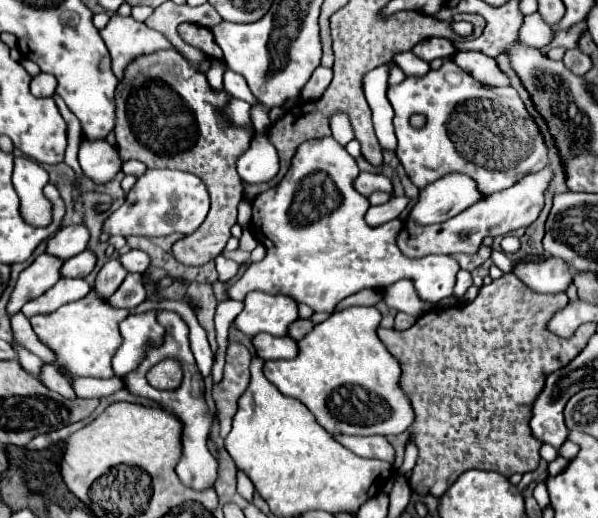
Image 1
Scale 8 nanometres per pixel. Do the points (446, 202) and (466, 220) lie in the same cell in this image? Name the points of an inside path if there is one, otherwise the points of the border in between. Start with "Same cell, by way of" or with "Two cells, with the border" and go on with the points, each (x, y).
Two cells, with the border (406, 221), (412, 221), (422, 226), (442, 223), (453, 218), (462, 210), (473, 206), (483, 197)

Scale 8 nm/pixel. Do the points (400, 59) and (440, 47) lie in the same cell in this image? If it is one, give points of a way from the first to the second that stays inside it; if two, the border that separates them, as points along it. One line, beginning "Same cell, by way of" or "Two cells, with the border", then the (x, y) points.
Two cells, with the border (410, 52), (414, 53), (414, 56), (417, 56), (418, 58), (421, 58), (422, 60), (425, 60), (426, 62), (430, 63)

